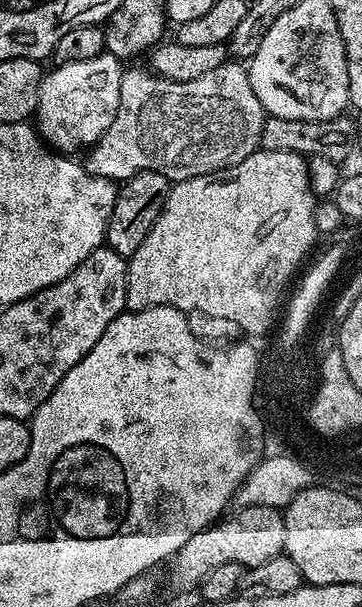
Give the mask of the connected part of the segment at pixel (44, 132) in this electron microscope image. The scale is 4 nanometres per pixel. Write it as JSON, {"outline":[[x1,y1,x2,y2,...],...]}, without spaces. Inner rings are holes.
{"outline":[[104,52,95,59,79,59,79,63,53,65,50,70,50,73,48,70,41,79,37,96,35,128,54,150,60,151,62,154,76,154,76,149,88,150,105,134,107,127,111,127,111,123,115,123,115,115,119,111,119,91,123,72,122,58]]}

